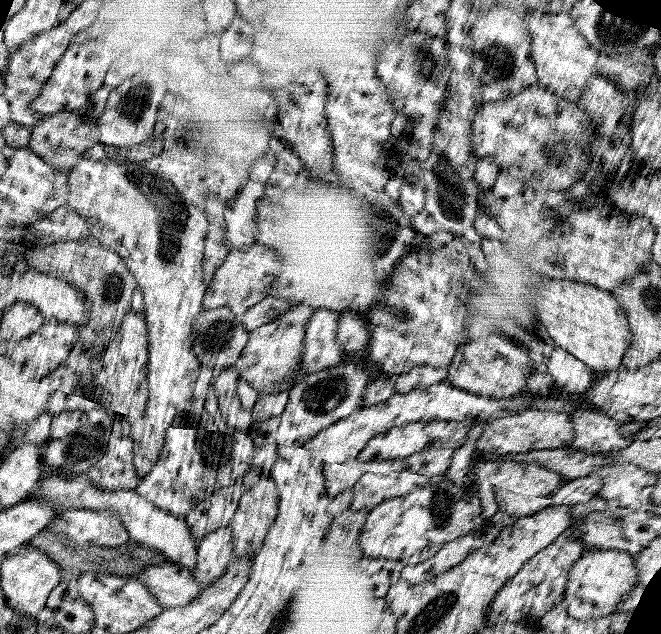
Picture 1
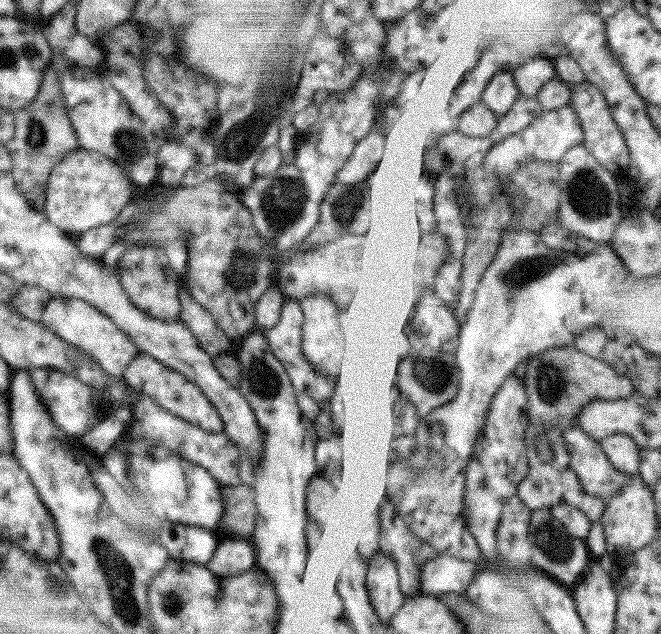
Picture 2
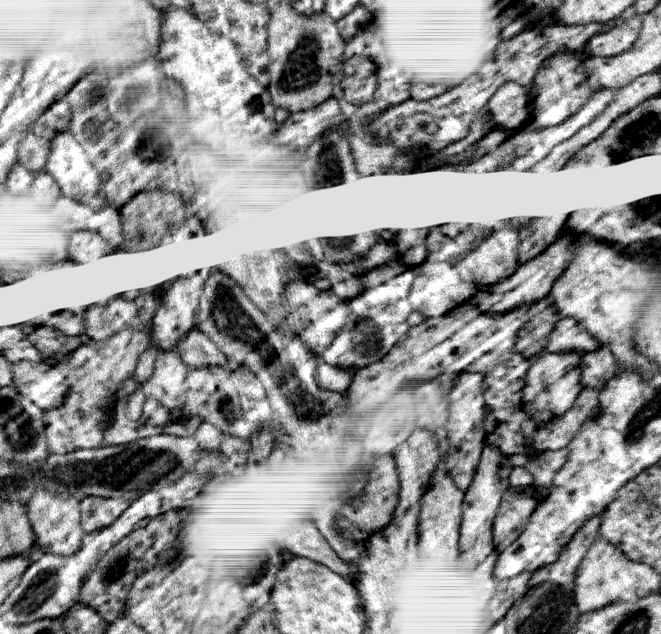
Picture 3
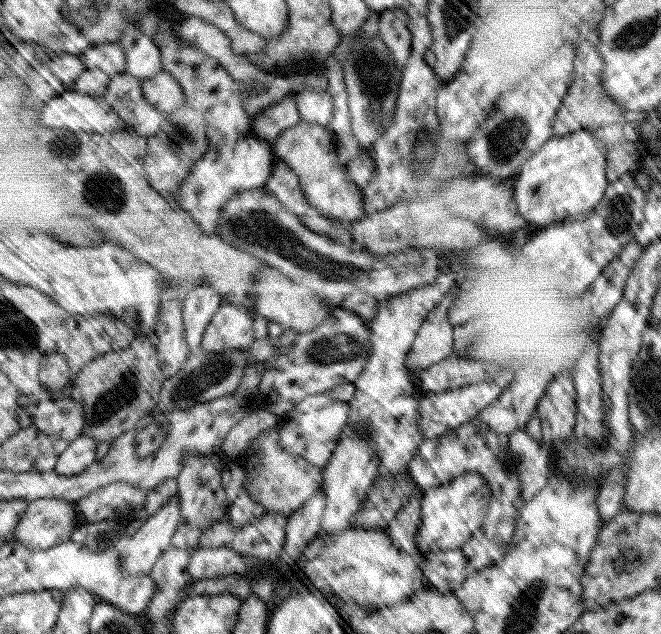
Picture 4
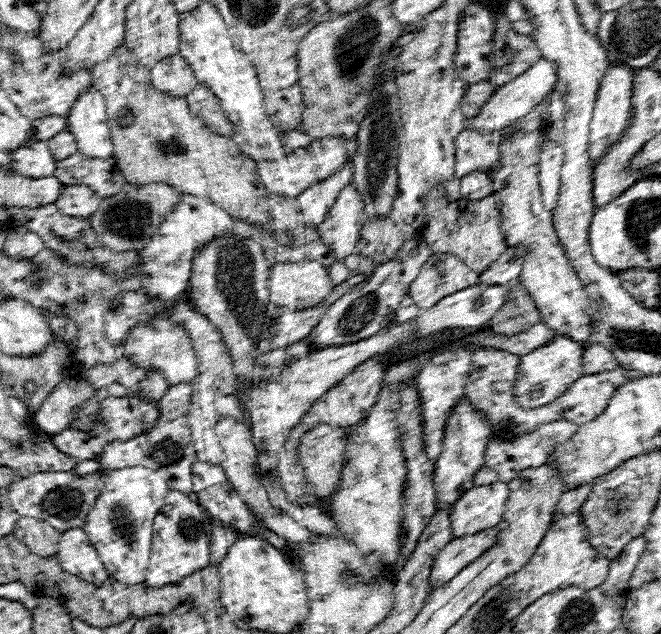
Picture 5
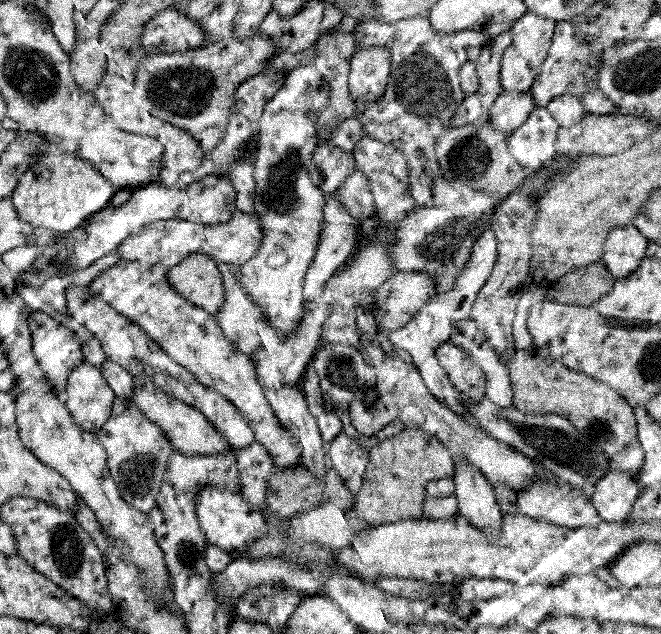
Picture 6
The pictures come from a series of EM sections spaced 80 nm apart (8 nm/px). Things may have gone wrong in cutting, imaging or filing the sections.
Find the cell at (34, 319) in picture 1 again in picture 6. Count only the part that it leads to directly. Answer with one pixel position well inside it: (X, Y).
(615, 493)

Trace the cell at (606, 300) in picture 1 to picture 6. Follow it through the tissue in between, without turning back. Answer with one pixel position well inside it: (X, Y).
(57, 194)

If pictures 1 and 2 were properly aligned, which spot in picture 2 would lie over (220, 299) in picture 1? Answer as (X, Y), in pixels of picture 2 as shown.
(438, 343)

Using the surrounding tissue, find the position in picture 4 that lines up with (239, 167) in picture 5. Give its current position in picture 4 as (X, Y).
(142, 250)

